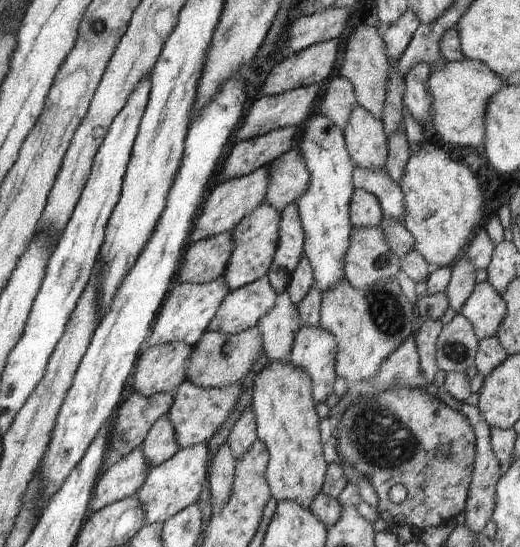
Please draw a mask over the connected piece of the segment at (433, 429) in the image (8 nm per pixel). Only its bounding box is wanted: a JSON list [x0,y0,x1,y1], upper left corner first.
[332,387,475,530]

